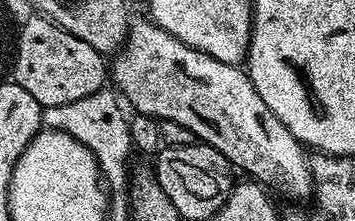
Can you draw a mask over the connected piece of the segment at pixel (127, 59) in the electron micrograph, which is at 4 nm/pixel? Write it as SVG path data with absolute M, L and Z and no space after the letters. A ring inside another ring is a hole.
M143 19L131 24L126 42L113 58L112 81L115 81L113 84L117 92L129 108L131 105L134 113L157 117L159 122L171 121L180 123L180 127L188 127L188 131L192 131L201 144L211 145L220 151L235 170L243 169L247 178L257 181L267 190L287 197L290 203L306 203L309 197L311 200L315 196L316 182L310 170L311 158L306 157L307 150L302 142L295 139L292 131L288 131L288 127L284 127L284 123L280 123L280 119L268 111L268 103L264 103L264 99L260 99L260 91L252 87L245 68L220 63L220 59L212 59L212 55L204 55L204 51L188 43L180 43L180 39L168 35L168 31L153 21Z

